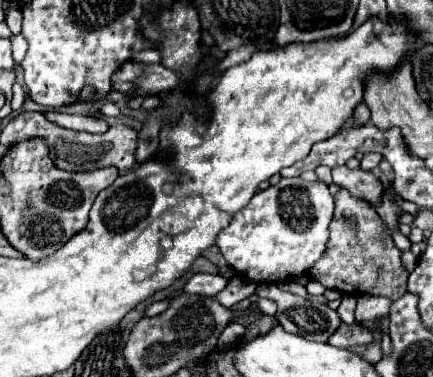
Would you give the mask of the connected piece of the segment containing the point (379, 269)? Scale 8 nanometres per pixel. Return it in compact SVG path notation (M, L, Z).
M339 190L335 194L335 214L329 230L327 252L309 270L313 280L343 294L379 294L389 300L397 300L407 292L409 272L401 266L401 252L385 232L371 202L365 202L365 198L357 198L347 190Z

